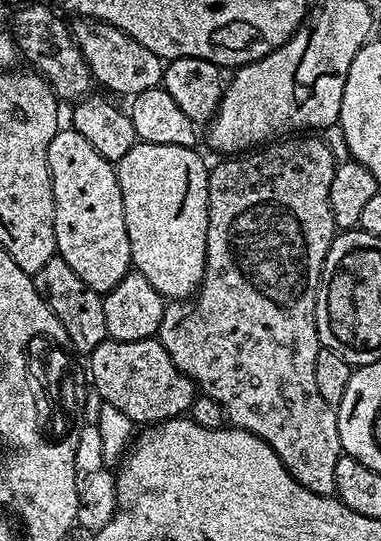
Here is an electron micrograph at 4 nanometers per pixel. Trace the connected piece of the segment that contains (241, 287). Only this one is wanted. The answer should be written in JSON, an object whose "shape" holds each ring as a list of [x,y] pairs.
{"shape":[[[301,134],[296,138],[281,138],[269,142],[260,150],[238,155],[236,158],[225,158],[222,164],[209,168],[209,225],[207,226],[207,254],[205,255],[205,276],[201,286],[192,298],[172,301],[163,314],[163,322],[159,326],[156,339],[161,341],[163,350],[171,354],[175,366],[183,374],[187,374],[197,385],[200,395],[210,396],[217,400],[223,409],[223,416],[232,427],[242,428],[263,438],[279,454],[286,470],[307,490],[320,496],[332,496],[336,493],[335,462],[342,456],[339,426],[337,425],[337,409],[334,405],[323,402],[323,394],[315,387],[315,358],[322,348],[321,339],[317,337],[317,291],[321,281],[323,262],[327,258],[327,250],[335,235],[335,225],[329,191],[331,178],[335,174],[339,161],[324,139],[317,134]]]}

